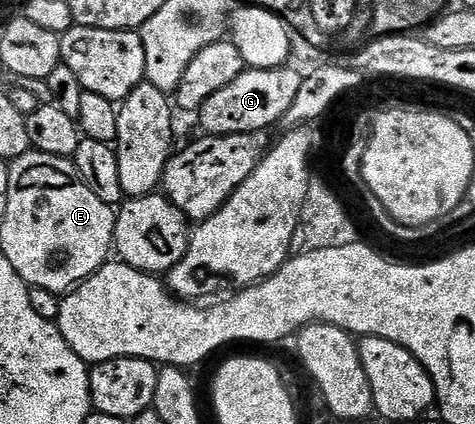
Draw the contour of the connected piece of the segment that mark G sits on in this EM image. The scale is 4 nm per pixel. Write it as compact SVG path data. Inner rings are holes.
M290 67L247 68L236 82L228 82L224 90L216 90L196 113L196 119L202 123L201 131L211 136L231 136L237 132L259 134L277 120L281 121L295 102L304 77L302 72Z

